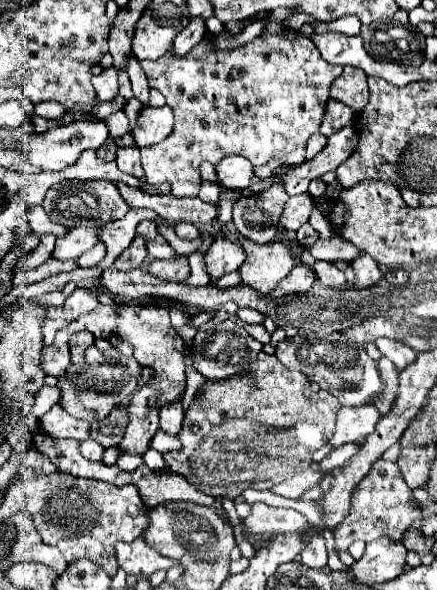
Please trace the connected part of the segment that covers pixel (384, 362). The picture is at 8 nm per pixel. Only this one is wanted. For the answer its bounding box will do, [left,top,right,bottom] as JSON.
[375,357,401,415]

